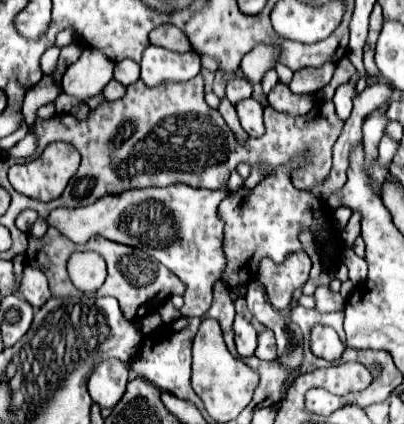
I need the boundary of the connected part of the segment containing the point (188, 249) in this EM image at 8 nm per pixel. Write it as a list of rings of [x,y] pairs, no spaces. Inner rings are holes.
[[[187,184],[127,190],[117,196],[105,196],[91,206],[57,208],[45,218],[45,222],[75,244],[85,244],[91,236],[103,236],[149,252],[187,286],[183,294],[185,304],[179,310],[181,316],[203,316],[213,300],[213,284],[221,280],[221,268],[225,266],[225,252],[221,252],[223,224],[217,214],[225,196],[227,190],[193,188]],[[163,210],[173,218],[175,232],[163,232]]]

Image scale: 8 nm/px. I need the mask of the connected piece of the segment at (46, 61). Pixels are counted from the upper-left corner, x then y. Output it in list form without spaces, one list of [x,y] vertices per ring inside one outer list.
[[[53,46],[49,48],[43,56],[41,56],[41,70],[43,74],[53,74],[55,66],[57,66],[57,58],[59,58],[59,48]]]

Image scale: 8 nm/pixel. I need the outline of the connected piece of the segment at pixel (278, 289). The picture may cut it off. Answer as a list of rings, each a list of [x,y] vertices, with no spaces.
[[[301,250],[301,252],[293,252],[293,256],[287,256],[281,264],[273,264],[273,260],[261,260],[259,270],[257,270],[257,278],[265,286],[267,298],[273,304],[273,308],[285,310],[291,304],[293,290],[301,288],[307,282],[309,272],[311,272],[311,258]]]

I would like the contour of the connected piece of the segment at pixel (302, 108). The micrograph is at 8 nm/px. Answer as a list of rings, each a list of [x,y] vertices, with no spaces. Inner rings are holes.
[[[277,84],[271,92],[269,92],[269,104],[277,110],[277,112],[285,112],[289,116],[303,116],[307,114],[313,104],[315,98],[311,94],[293,94],[285,84]]]

